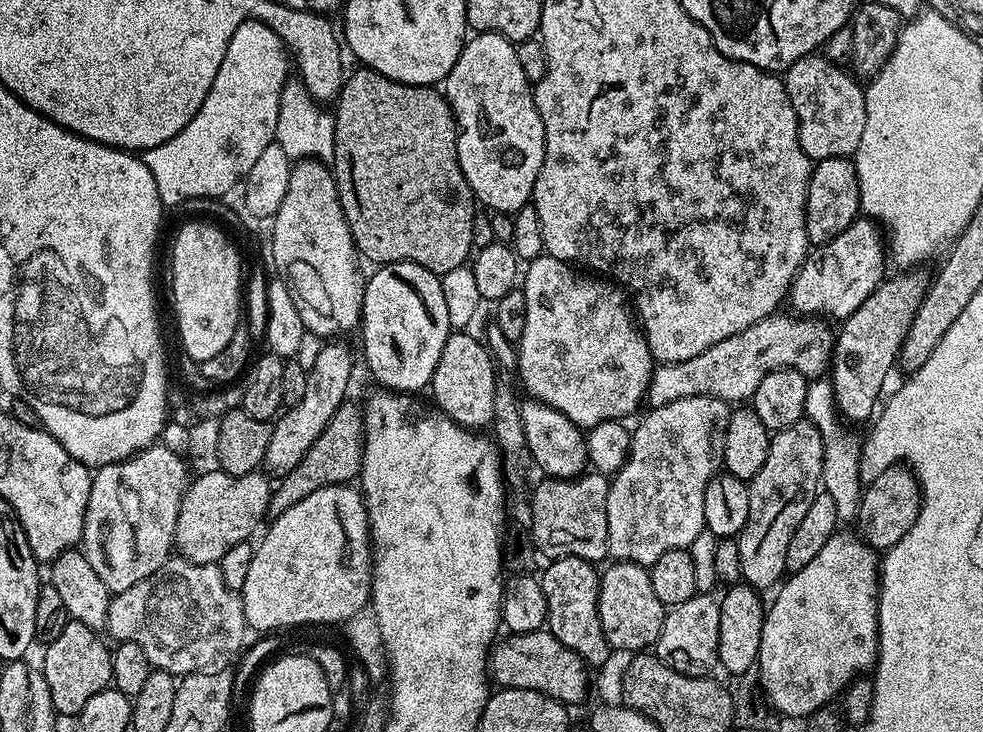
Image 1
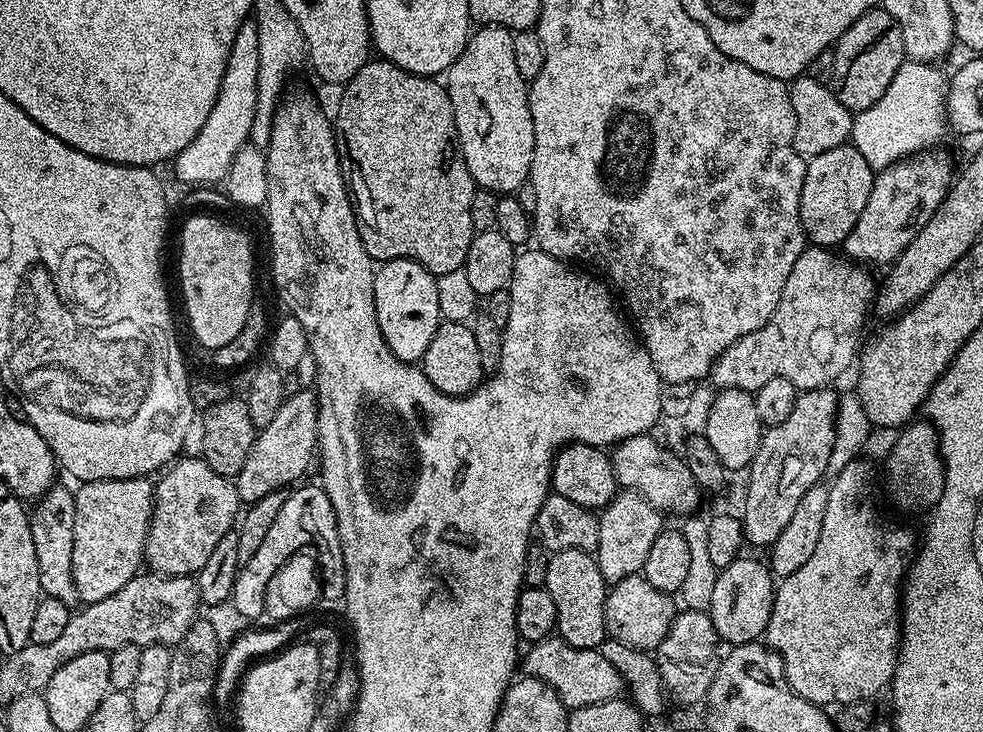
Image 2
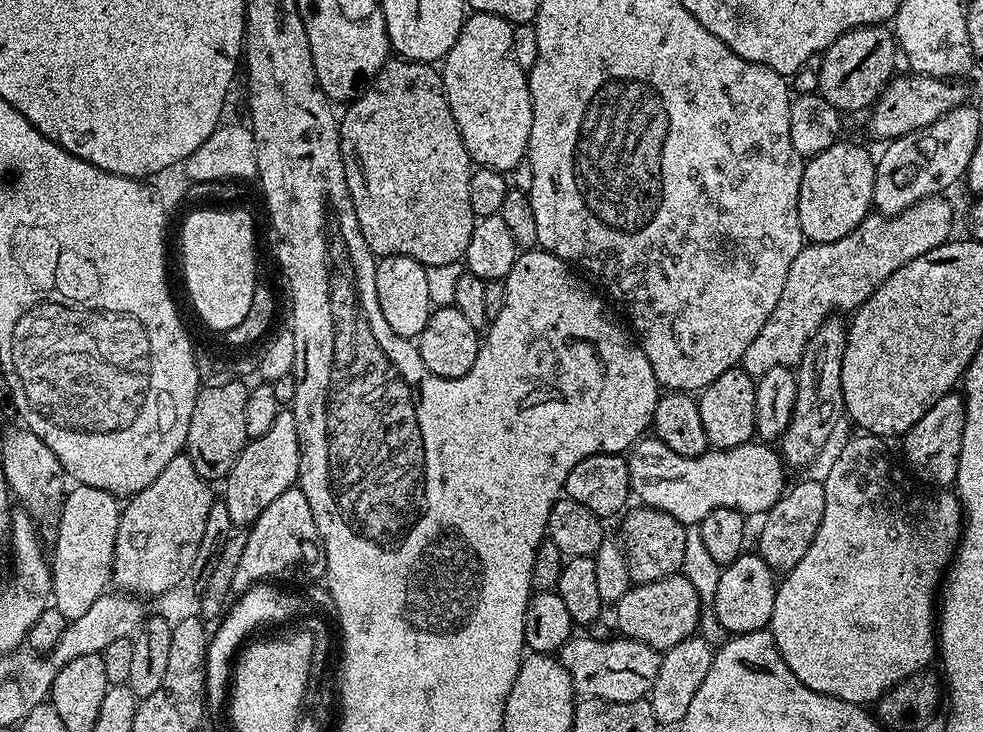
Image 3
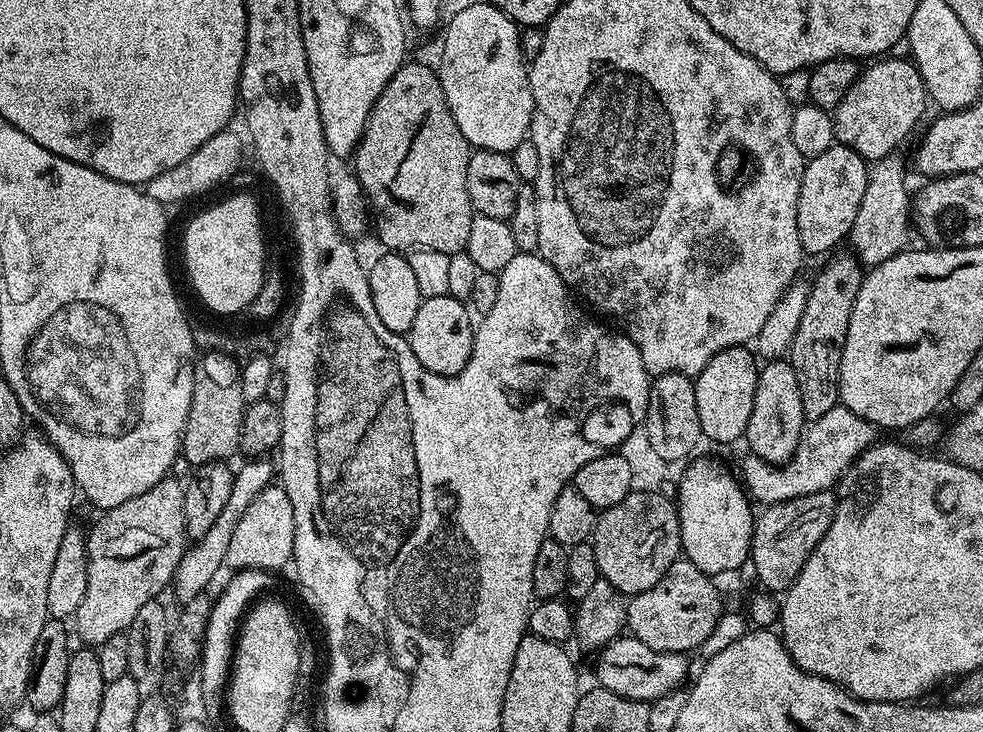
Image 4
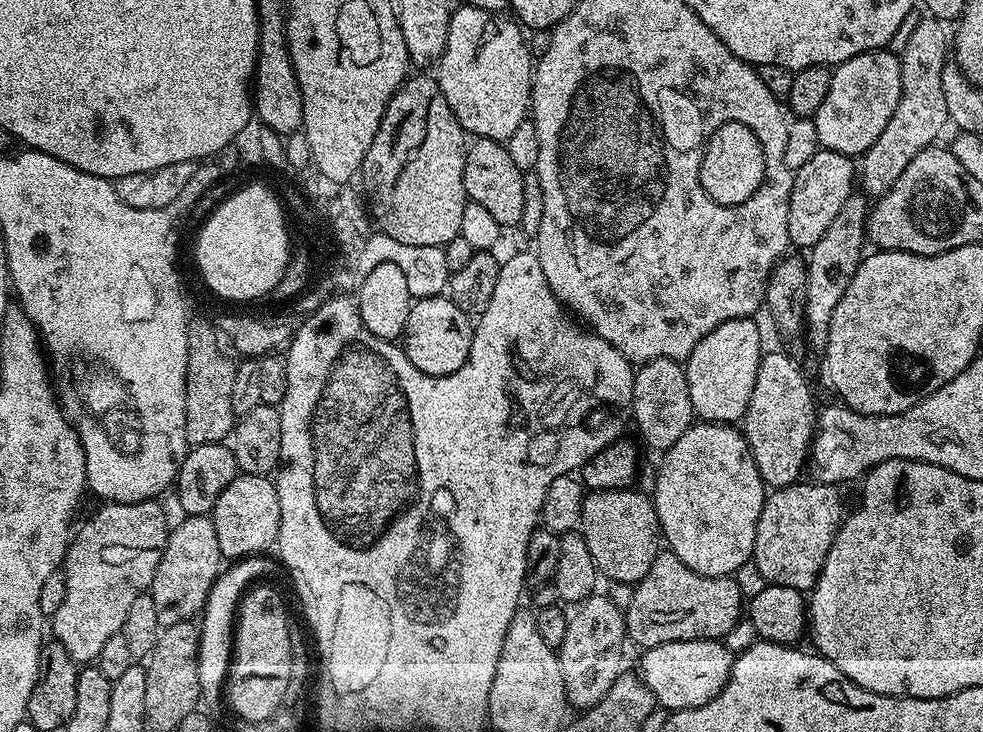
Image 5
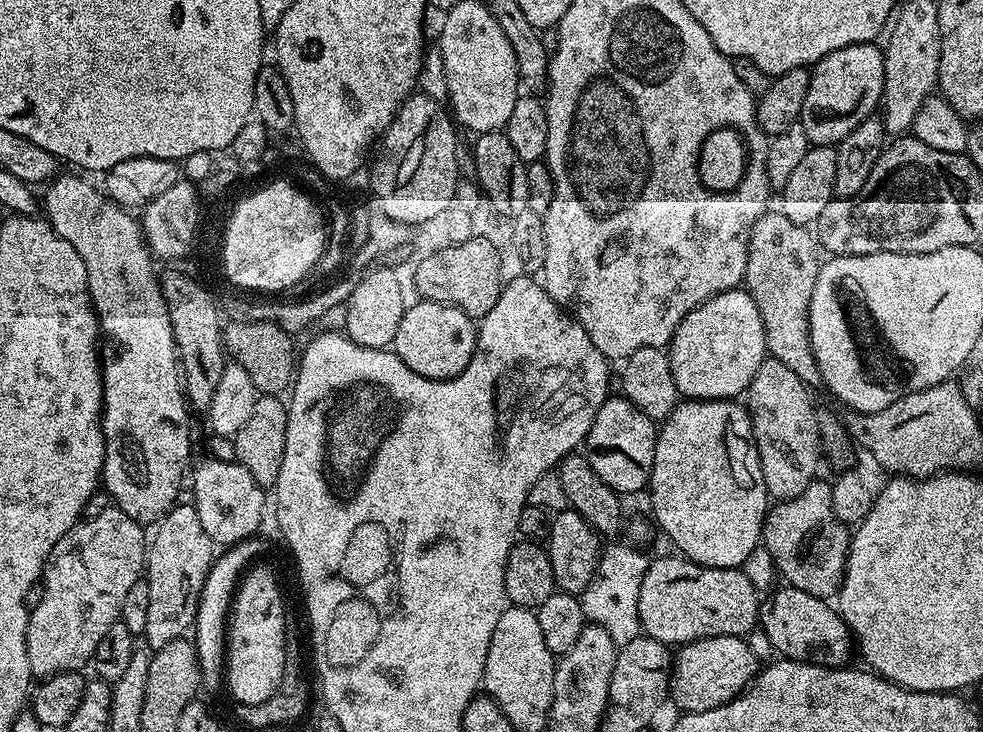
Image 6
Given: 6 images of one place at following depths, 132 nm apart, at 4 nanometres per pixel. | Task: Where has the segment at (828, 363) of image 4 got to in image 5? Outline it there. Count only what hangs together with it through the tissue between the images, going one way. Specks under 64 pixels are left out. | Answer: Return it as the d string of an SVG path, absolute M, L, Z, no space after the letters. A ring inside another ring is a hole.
M851 194L842 202L842 208L830 222L826 234L818 238L818 242L810 249L807 257L806 267L808 277L806 278L806 302L804 303L804 323L808 340L816 347L823 350L828 337L830 318L834 316L834 306L842 300L842 294L846 292L846 286L854 278L862 259L862 253L866 245L866 221L870 211L870 200L864 194ZM861 251L861 252L860 252Z

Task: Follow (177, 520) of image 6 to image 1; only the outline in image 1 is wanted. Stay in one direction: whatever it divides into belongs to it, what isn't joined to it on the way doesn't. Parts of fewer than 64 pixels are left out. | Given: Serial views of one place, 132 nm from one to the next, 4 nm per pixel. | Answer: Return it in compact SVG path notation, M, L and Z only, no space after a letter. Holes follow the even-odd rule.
M344 342L321 343L324 345L317 350L316 357L308 368L308 385L302 402L291 405L287 409L288 413L285 411L271 427L270 446L266 446L263 463L269 473L285 474L294 470L302 456L314 445L315 439L326 430L340 405L345 402L348 383L352 380L352 352L340 343Z

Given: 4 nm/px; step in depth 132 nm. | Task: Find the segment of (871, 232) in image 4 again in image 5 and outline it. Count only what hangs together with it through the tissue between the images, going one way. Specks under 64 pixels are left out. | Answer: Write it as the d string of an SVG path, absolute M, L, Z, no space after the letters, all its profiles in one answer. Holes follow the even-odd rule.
M935 18L920 20L912 28L904 49L899 49L900 69L902 70L902 94L898 106L886 122L886 130L878 134L878 142L864 151L858 160L858 184L869 197L879 198L884 195L898 174L910 166L910 158L923 148L935 145L943 130L949 123L946 110L946 98L942 98L942 70L950 54L950 32L943 23Z

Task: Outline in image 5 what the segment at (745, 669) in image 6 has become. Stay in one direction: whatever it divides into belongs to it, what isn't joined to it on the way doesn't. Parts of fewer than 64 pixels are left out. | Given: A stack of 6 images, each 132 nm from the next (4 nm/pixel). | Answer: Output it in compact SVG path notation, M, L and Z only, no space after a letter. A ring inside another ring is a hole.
M723 639L718 640L679 640L678 642L662 642L653 648L643 649L644 657L640 660L639 675L648 689L654 694L657 705L661 709L680 712L684 708L697 708L710 702L726 686L730 678L734 652L724 645Z

